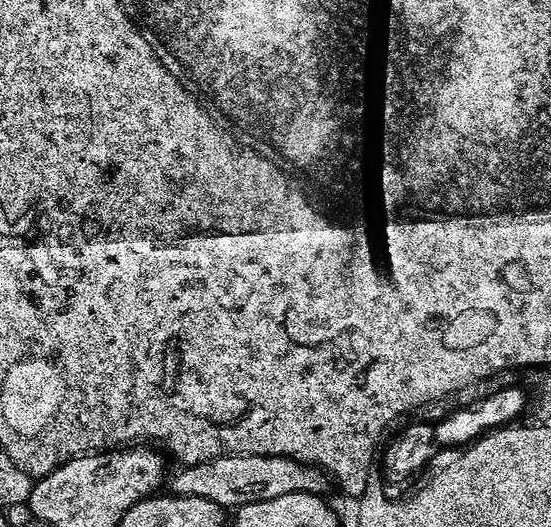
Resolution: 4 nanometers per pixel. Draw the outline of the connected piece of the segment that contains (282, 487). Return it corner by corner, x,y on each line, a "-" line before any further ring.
222,454
219,458
212,458
194,466
182,465
177,475
170,477
168,489
179,496
203,496
215,504
226,508
236,508
243,504
255,504
259,500
275,500
275,496
287,496
287,492
303,492
321,494
324,491
326,475
318,467
299,462
285,454

